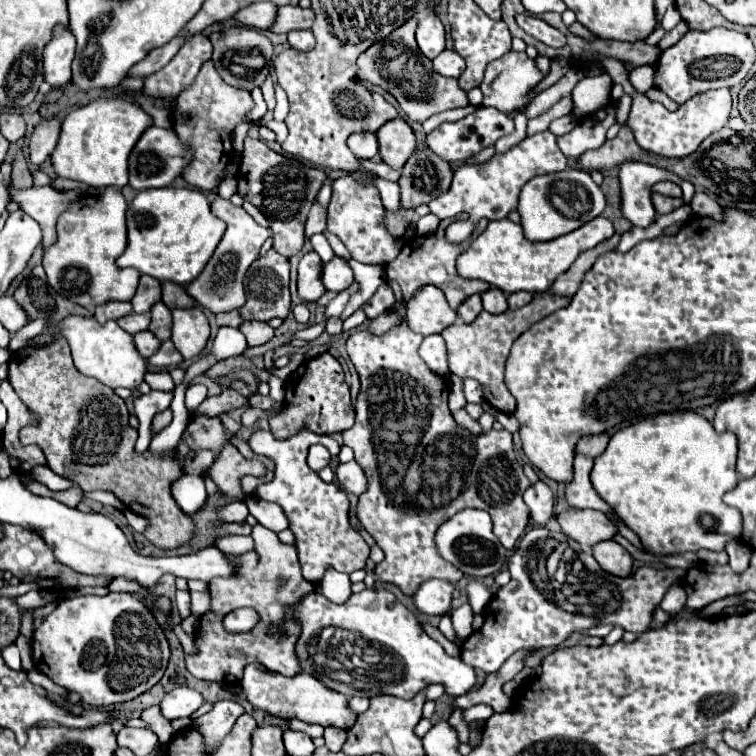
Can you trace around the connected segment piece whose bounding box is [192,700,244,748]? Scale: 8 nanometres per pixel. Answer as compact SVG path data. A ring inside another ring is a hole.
M222 700L222 702L216 702L208 714L196 718L192 726L200 730L208 746L216 748L222 742L222 738L230 732L234 722L242 716L242 710L244 708L238 702Z

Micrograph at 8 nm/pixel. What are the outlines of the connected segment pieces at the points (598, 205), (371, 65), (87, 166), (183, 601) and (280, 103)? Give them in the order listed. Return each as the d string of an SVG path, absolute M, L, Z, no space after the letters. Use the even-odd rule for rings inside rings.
M566 168L562 172L536 176L534 180L528 180L522 186L518 198L520 224L524 228L524 236L530 242L548 242L558 236L564 236L600 216L604 206L606 200L600 186L596 186L590 174L580 168Z
M410 18L406 20L406 24L396 28L382 42L370 46L358 58L360 78L376 86L382 86L386 92L390 92L398 100L406 116L416 122L424 122L426 118L440 114L444 110L468 106L466 92L458 86L454 78L444 78L440 74L434 74L432 62L426 56L422 56L422 52L418 50L414 30L416 30L416 18Z
M124 96L98 98L82 108L76 108L62 122L58 146L50 156L54 170L58 176L80 180L94 188L122 188L128 184L128 156L138 138L150 126L152 116L132 100L124 100Z
M178 590L178 592L176 592L176 604L178 604L178 610L180 610L182 620L192 614L192 612L190 612L190 592Z
M274 84L274 90L276 90L276 108L274 108L274 118L276 120L284 120L286 114L288 114L288 98L286 98L286 92Z

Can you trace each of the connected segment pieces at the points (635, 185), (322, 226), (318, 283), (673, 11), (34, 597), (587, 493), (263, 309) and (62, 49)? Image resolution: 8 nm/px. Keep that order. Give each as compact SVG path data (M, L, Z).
M626 162L620 166L620 186L622 186L622 214L628 218L634 226L648 228L654 218L654 206L650 200L650 190L656 182L670 180L682 189L682 198L685 204L689 204L695 194L692 183L682 180L680 176L674 176L672 172L666 172L664 168L650 166L646 162Z
M314 202L310 214L308 214L308 222L306 222L306 236L310 238L312 234L324 232L326 230L326 208L320 206L318 202Z
M314 250L304 254L298 264L298 294L304 302L314 302L326 292L320 274L322 274L320 256Z
M670 6L668 10L666 10L666 14L664 14L664 18L662 18L662 28L664 30L672 30L676 24L678 24L678 20L682 20L680 18L680 12L678 12L678 8L676 6Z
M30 590L28 594L24 594L24 596L18 598L18 606L20 608L28 608L28 610L36 610L36 608L46 606L46 600L40 596L40 592Z
M582 454L574 456L574 480L566 484L566 500L574 508L592 508L604 514L614 514L614 510L598 496L598 492L590 484L592 462L594 460L590 456L582 456Z
M268 250L264 256L260 256L246 272L246 294L248 294L248 302L240 308L240 310L232 310L226 314L216 314L216 322L218 326L232 326L232 328L240 328L242 322L246 320L260 320L260 322L268 322L272 318L286 318L290 314L290 264L284 256L280 256L278 252Z
M58 26L54 40L44 48L44 80L52 86L64 86L70 82L70 64L74 58L76 40L74 36Z

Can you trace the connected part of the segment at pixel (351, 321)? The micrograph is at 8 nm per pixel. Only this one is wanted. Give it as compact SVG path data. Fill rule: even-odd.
M359 308L352 316L348 317L343 322L343 331L349 331L350 329L356 328L366 320L366 315L362 308Z

